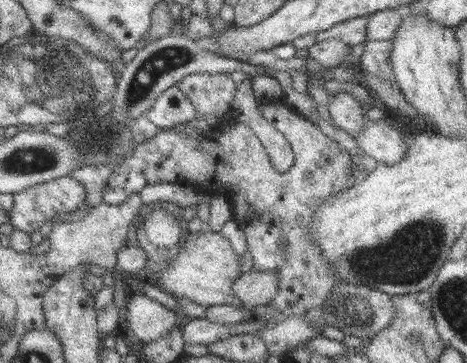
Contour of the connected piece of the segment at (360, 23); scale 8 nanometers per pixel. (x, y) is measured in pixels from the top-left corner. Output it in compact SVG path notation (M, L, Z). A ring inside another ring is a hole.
M355 17L332 25L324 32L315 34L315 44L324 40L336 39L340 45L354 46L363 44L367 39L368 17Z

